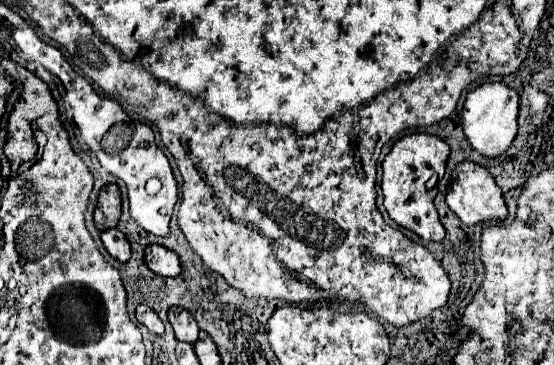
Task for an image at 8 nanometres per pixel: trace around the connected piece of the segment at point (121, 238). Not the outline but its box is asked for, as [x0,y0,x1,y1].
[101,228,131,262]

